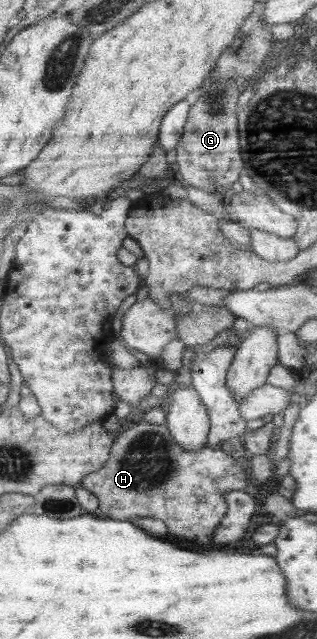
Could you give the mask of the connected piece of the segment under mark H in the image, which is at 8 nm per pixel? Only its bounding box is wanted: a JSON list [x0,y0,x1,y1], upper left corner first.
[83,422,250,544]

